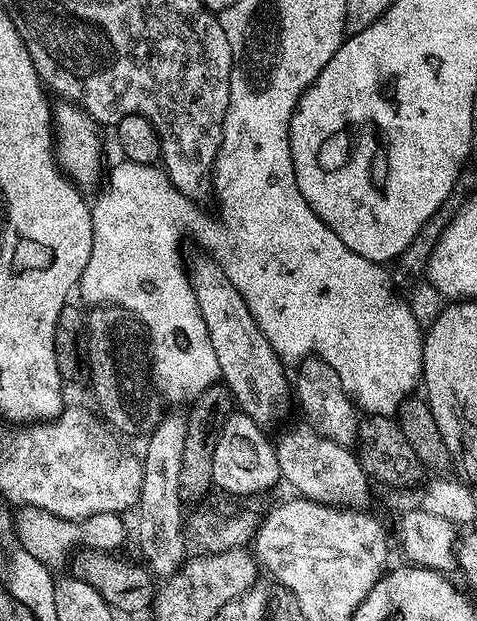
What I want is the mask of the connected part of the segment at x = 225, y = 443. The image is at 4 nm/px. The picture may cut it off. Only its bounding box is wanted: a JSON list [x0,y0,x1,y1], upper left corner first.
[213,411,281,497]

